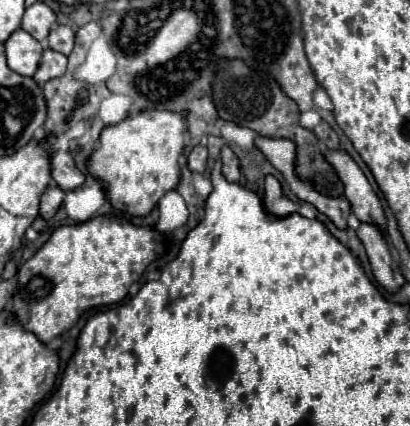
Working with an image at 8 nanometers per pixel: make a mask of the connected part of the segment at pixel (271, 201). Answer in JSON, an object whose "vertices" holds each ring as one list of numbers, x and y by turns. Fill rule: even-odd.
{"vertices":[[272,174,266,176,266,196,264,196,264,204,266,204,266,210,270,214,274,214,274,216,288,216,288,214,294,214,294,212,300,210,300,206,296,202,288,200,284,196,280,182]]}

